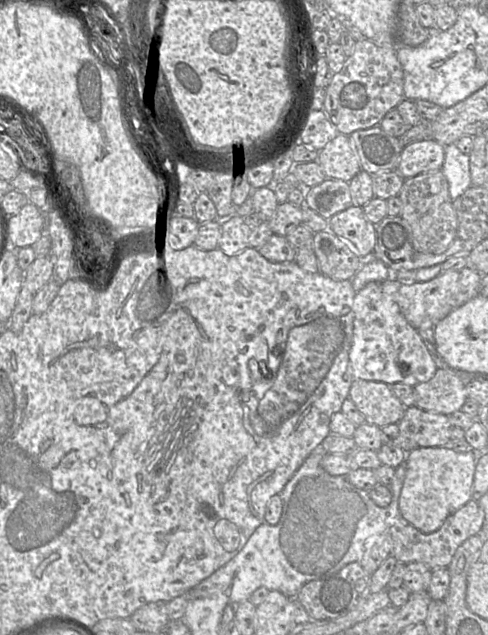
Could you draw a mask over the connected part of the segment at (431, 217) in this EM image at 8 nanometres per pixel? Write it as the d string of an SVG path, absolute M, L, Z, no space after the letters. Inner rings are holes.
M442 171L404 179L397 196L402 202L401 217L411 226L415 249L430 254L446 251L456 236L457 217L449 193L449 184Z

